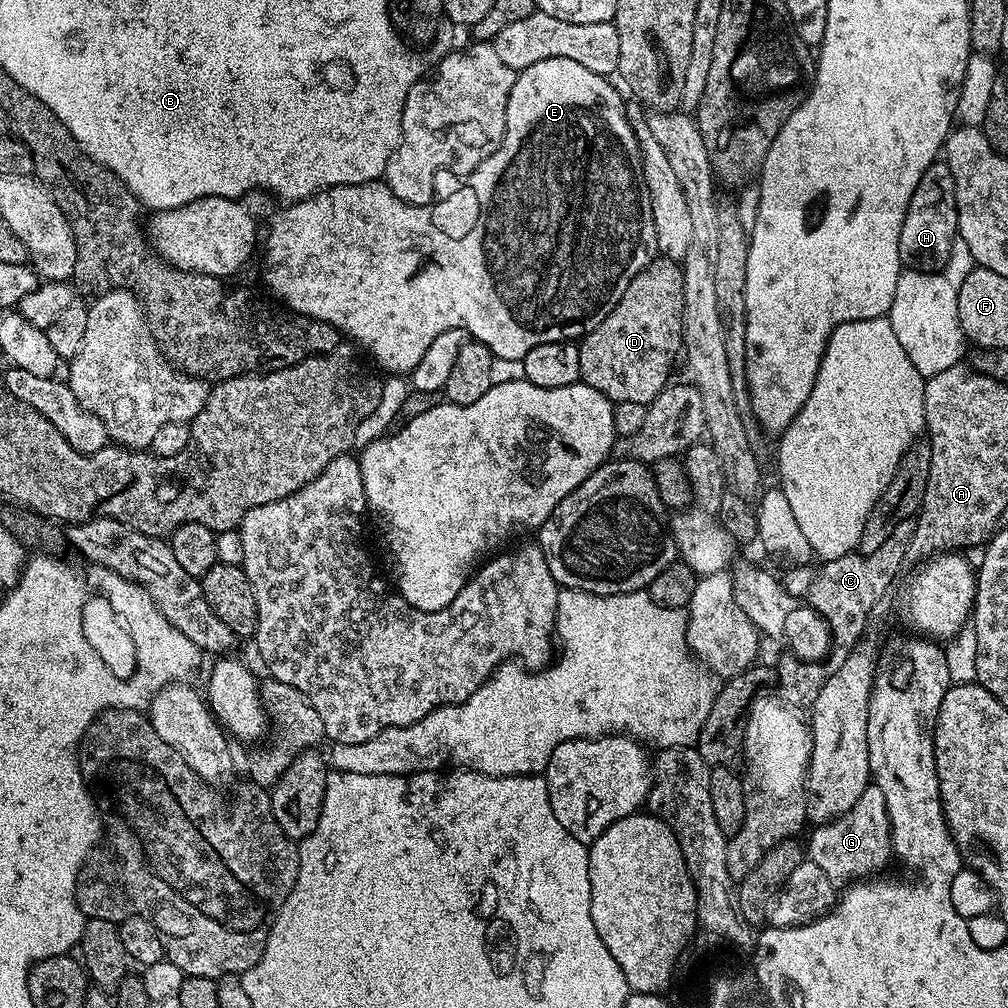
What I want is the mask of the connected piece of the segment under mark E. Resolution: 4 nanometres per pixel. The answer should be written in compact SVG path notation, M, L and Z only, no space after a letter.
M546 58L542 62L534 62L534 66L519 69L514 86L510 90L510 98L506 102L508 125L504 131L500 148L494 150L494 154L490 154L490 158L486 158L469 173L469 177L464 182L466 184L462 185L459 190L452 191L440 202L438 200L431 204L407 204L399 200L388 189L387 184L380 180L372 180L368 184L347 184L346 186L329 188L309 196L306 200L289 203L285 207L288 209L273 222L272 229L268 232L268 249L264 252L264 280L268 283L269 290L281 300L277 301L285 309L326 322L330 326L337 328L341 337L347 338L353 345L359 346L366 352L368 348L369 353L367 352L367 355L369 357L372 355L376 359L377 365L375 364L375 367L377 369L385 368L385 373L388 374L411 374L414 366L418 366L418 361L422 358L422 354L426 354L426 350L430 350L430 342L434 342L434 338L438 338L438 334L446 334L446 330L454 330L455 328L464 329L471 339L477 340L479 344L486 345L497 360L523 360L526 354L530 354L530 350L534 350L534 346L542 346L542 342L579 341L585 332L594 330L600 325L602 318L606 318L606 314L610 314L610 310L622 298L622 294L626 294L626 286L630 286L632 279L654 259L658 252L656 235L654 234L654 214L650 206L650 194L644 191L644 161L640 158L640 144L636 141L636 132L633 131L632 121L628 118L626 100L620 97L619 90L611 84L612 82L609 77L594 74L594 70L586 70L586 66L582 66L579 62L573 62L570 58Z

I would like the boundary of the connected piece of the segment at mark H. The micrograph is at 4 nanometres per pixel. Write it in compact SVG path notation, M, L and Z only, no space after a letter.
M947 162L931 164L926 174L922 174L922 182L914 186L910 206L902 222L902 234L898 238L901 265L913 272L936 272L939 268L944 268L952 253L952 243L958 238L957 226L954 174L950 174Z

